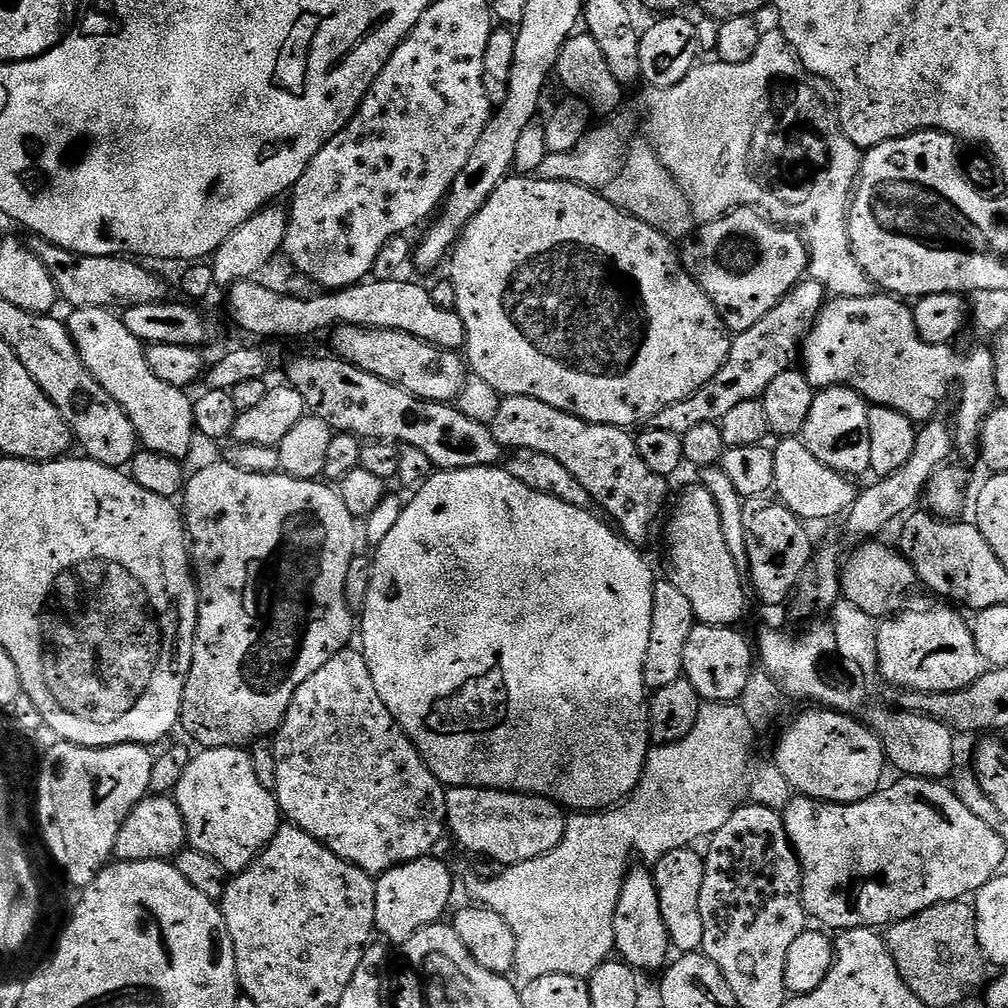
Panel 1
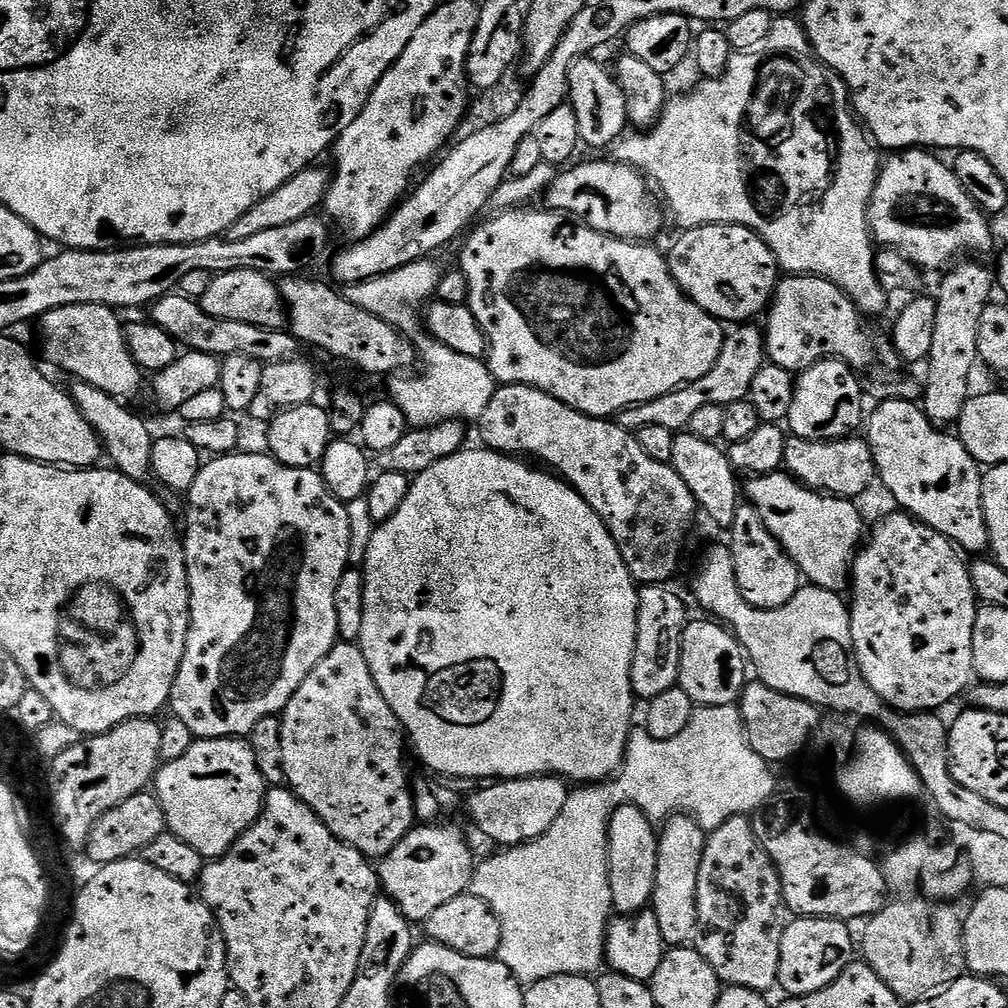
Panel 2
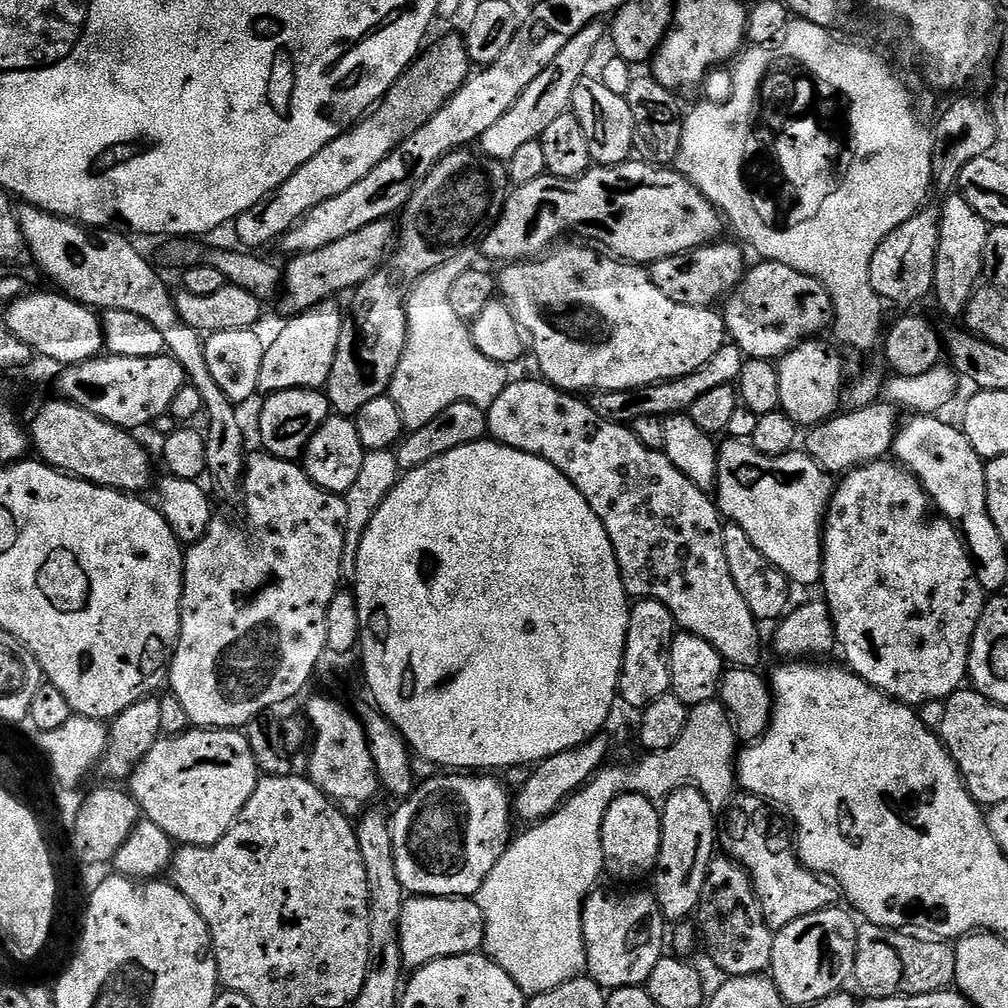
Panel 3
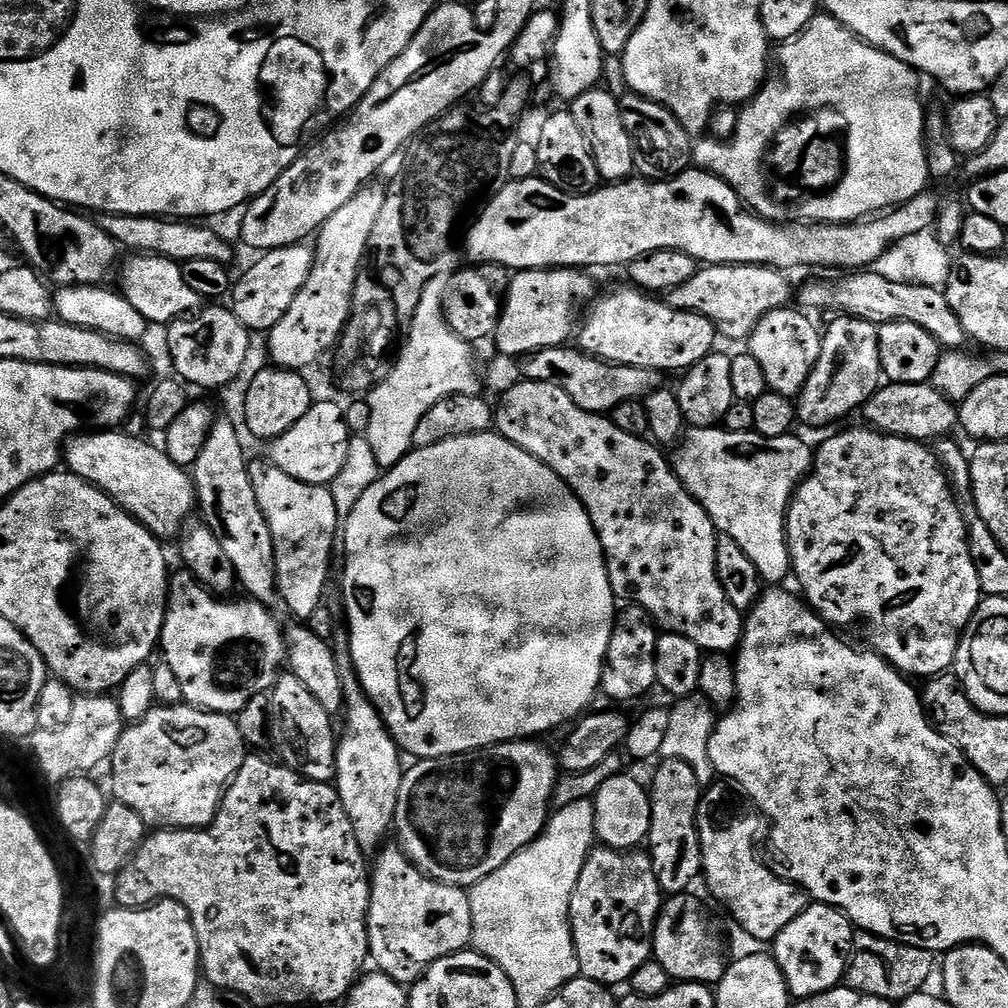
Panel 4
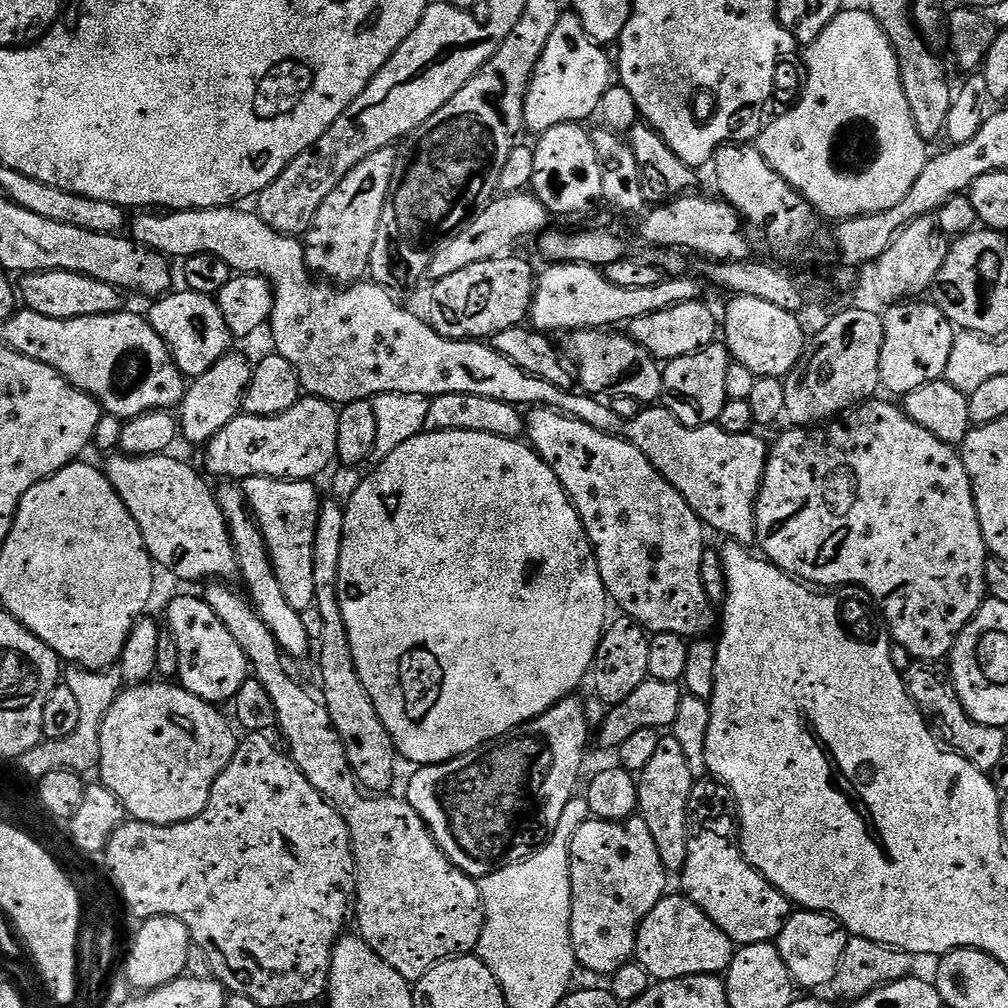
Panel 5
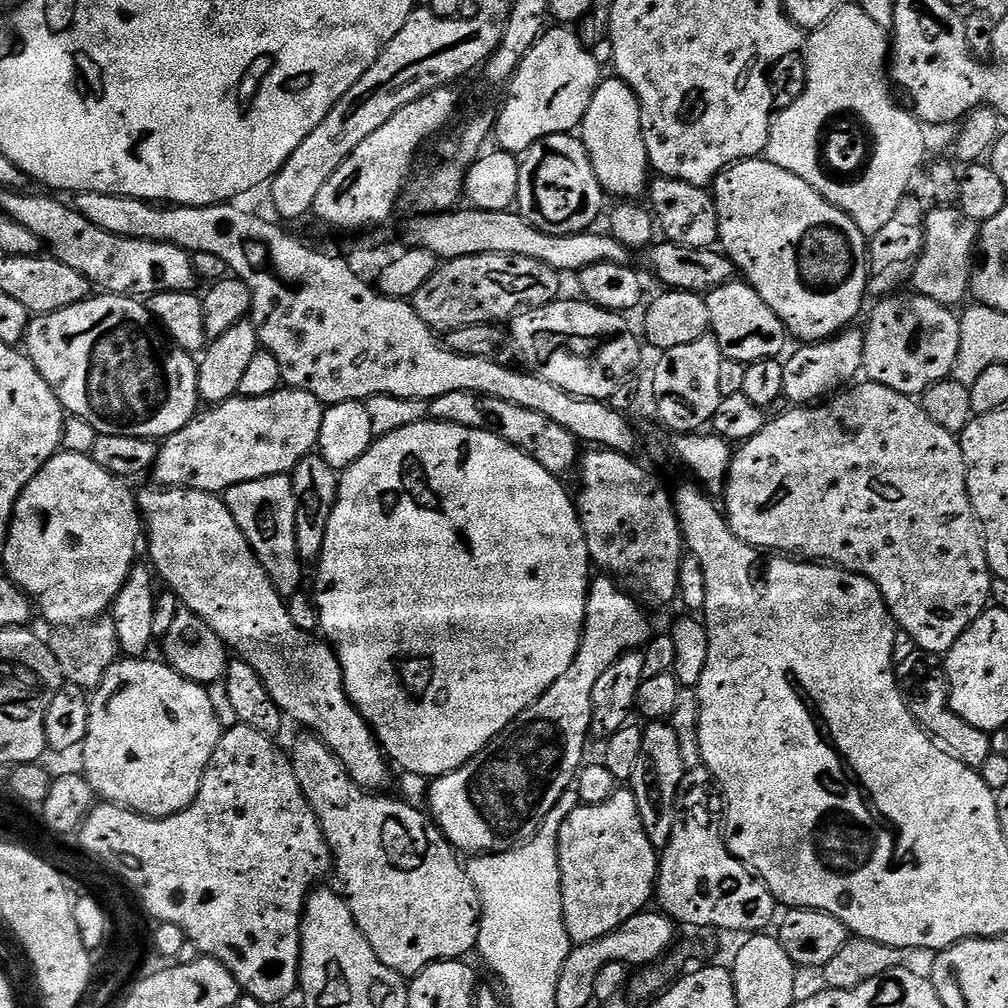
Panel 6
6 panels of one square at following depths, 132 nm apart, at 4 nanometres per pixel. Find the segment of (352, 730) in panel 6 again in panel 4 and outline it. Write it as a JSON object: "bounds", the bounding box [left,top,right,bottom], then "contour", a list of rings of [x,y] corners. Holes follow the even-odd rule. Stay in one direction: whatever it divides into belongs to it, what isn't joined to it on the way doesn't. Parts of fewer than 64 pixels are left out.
{"bounds":[62,430,197,541],"contour":[[[85,430],[67,441],[62,460],[67,471],[101,488],[161,541],[179,537],[189,523],[188,515],[197,507],[191,475],[179,468],[163,447],[155,448],[140,436],[128,436],[122,430]]]}

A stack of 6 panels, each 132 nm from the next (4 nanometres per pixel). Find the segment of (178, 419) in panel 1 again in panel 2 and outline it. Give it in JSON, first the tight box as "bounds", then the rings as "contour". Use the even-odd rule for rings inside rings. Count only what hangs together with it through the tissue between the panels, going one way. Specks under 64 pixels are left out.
{"bounds":[38,304,146,398],"contour":[[[89,304],[86,306],[62,306],[58,310],[50,310],[46,315],[44,315],[44,317],[39,321],[38,327],[40,327],[41,334],[44,335],[44,356],[53,364],[54,367],[61,368],[62,371],[69,372],[70,375],[76,376],[72,378],[75,378],[81,384],[89,384],[98,390],[109,392],[111,396],[117,398],[128,398],[124,396],[136,396],[139,394],[140,383],[142,383],[144,379],[146,380],[146,376],[141,368],[139,368],[134,362],[134,358],[128,349],[128,343],[124,337],[125,325],[123,323],[120,324],[120,320],[116,316],[119,315],[117,315],[113,309],[107,308],[106,306],[90,306]]]}

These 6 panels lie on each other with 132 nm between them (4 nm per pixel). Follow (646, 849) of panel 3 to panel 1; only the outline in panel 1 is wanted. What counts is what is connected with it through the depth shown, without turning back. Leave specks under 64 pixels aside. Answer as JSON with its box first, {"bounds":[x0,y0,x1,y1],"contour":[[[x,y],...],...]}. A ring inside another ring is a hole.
{"bounds":[614,866,670,973],"contour":[[[639,866],[633,867],[624,879],[622,894],[618,894],[618,906],[614,910],[614,938],[619,959],[632,969],[659,973],[665,967],[670,953],[668,931],[662,922],[656,877],[649,869],[647,872]]]}

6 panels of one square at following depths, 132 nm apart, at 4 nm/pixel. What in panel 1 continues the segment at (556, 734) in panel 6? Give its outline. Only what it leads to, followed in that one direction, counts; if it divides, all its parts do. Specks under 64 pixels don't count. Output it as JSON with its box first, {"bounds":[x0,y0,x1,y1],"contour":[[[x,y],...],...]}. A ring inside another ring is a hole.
{"bounds":[375,855,452,946],"contour":[[[435,855],[420,856],[375,877],[376,927],[392,946],[403,946],[418,930],[437,923],[452,900],[452,872]]]}

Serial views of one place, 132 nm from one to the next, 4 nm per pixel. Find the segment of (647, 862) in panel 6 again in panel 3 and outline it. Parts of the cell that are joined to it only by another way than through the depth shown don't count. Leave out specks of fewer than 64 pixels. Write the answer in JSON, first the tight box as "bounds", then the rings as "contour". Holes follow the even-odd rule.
{"bounds":[582,887,666,990],"contour":[[[597,887],[584,899],[582,910],[587,975],[605,990],[647,985],[654,966],[658,966],[666,952],[664,927],[666,921],[651,891],[615,892],[612,888]]]}

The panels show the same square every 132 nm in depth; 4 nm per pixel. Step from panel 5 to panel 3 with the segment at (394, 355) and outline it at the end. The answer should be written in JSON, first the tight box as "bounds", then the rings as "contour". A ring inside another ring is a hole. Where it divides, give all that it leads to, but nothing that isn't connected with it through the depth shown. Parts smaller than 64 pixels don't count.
{"bounds":[714,438,834,585],"contour":[[[731,438],[725,439],[725,444],[719,445],[716,453],[716,480],[714,483],[714,499],[716,507],[720,509],[721,517],[725,521],[742,526],[742,530],[746,532],[750,542],[754,542],[754,546],[758,546],[758,551],[772,563],[778,570],[782,570],[782,574],[793,585],[796,584],[816,584],[821,583],[820,570],[824,561],[824,552],[822,545],[822,529],[824,527],[824,513],[828,510],[828,501],[832,499],[834,491],[834,480],[827,472],[823,472],[818,466],[818,462],[814,462],[814,458],[810,458],[807,452],[803,450],[793,450],[786,454],[778,454],[771,456],[770,454],[762,454],[758,450],[754,450],[751,443],[734,440]]]}

